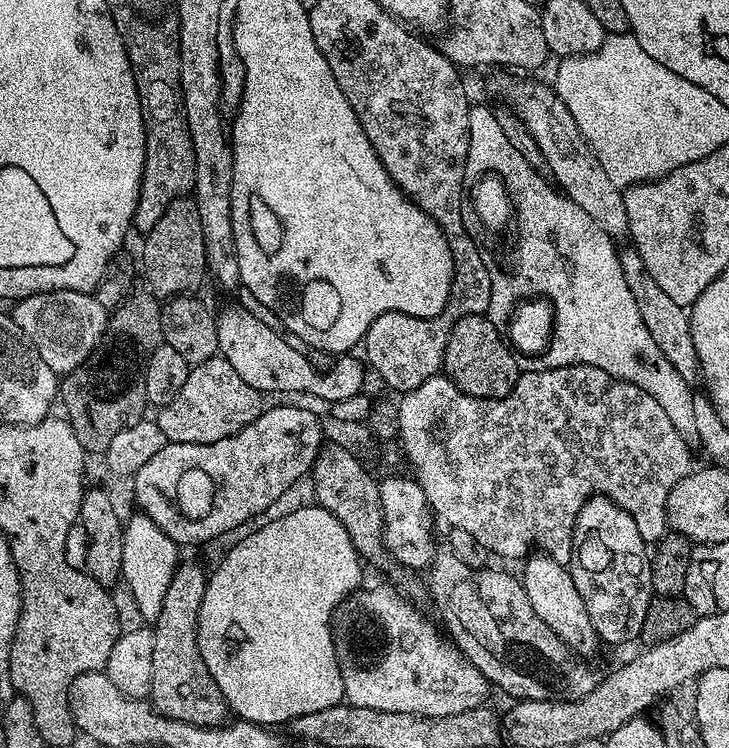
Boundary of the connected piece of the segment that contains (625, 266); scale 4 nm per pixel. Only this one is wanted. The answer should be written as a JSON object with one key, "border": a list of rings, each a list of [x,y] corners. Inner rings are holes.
{"border":[[[631,246],[621,247],[619,249],[620,261],[622,262],[622,274],[626,278],[626,286],[630,286],[630,294],[634,294],[634,302],[638,305],[638,314],[642,314],[642,322],[646,322],[646,330],[650,330],[650,338],[654,338],[654,343],[658,345],[658,350],[666,354],[666,362],[682,374],[690,382],[697,379],[700,363],[698,362],[698,350],[694,350],[694,338],[692,337],[692,321],[688,308],[678,306],[654,282],[654,277],[650,270],[646,270],[646,262],[636,253],[635,248]]]}

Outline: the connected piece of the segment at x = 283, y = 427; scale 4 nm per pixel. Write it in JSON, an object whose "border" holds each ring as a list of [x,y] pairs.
{"border":[[[284,402],[277,408],[265,407],[258,418],[254,418],[254,422],[250,422],[242,430],[238,430],[238,434],[230,434],[226,438],[222,438],[213,444],[174,444],[165,442],[162,450],[158,450],[158,454],[154,454],[154,458],[150,458],[150,462],[146,462],[146,466],[142,466],[142,470],[138,470],[134,477],[136,483],[136,504],[141,513],[149,516],[154,522],[154,526],[158,526],[164,533],[170,537],[178,546],[184,544],[204,544],[207,540],[212,540],[215,536],[224,536],[227,532],[232,532],[235,528],[252,520],[255,516],[263,517],[267,508],[272,508],[300,479],[307,477],[312,471],[312,465],[316,463],[316,457],[320,454],[322,447],[322,420],[321,417],[314,415],[309,410],[295,409],[290,402]]]}

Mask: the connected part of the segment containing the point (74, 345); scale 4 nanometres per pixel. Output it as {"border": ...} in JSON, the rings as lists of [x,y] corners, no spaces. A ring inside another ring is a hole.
{"border":[[[56,290],[28,296],[15,301],[10,315],[32,346],[38,350],[42,362],[58,374],[67,374],[83,368],[100,347],[100,341],[108,330],[109,309],[97,302],[95,295],[74,290]]]}

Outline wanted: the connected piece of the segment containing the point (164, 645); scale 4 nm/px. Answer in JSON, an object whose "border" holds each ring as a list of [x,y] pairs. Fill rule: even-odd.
{"border":[[[187,562],[177,567],[174,578],[170,580],[170,590],[166,590],[166,598],[162,598],[162,612],[158,614],[152,628],[154,678],[150,703],[167,720],[186,722],[199,728],[218,728],[229,719],[230,709],[196,641],[198,614],[207,585],[206,572],[198,565]]]}

